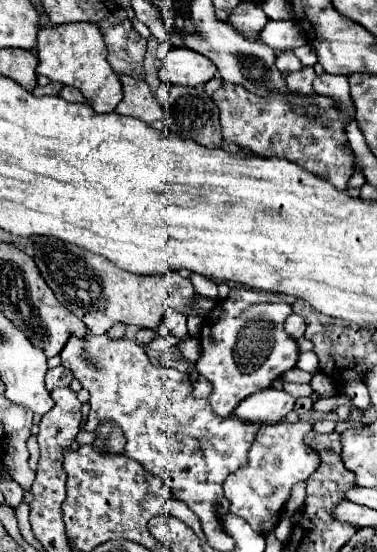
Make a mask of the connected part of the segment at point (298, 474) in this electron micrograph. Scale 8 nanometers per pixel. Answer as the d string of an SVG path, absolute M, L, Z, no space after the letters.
M280 421L260 427L248 451L248 465L224 481L224 497L230 501L230 513L242 517L250 527L266 535L278 525L278 517L290 497L292 485L306 481L320 465L320 457L304 443L304 435L312 431L308 421Z

